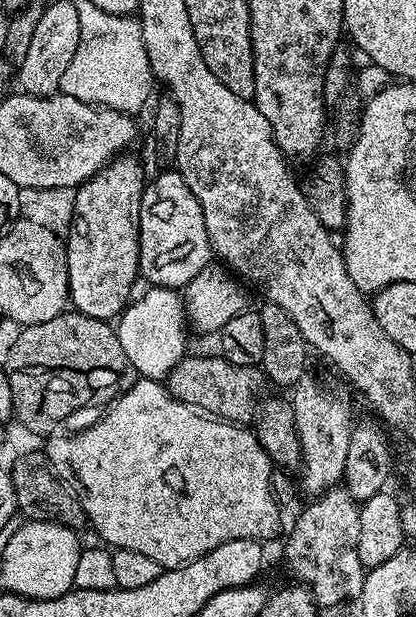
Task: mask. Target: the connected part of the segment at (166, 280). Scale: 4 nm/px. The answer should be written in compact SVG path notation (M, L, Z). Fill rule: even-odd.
M176 171L159 172L159 177L147 184L140 203L140 259L138 271L159 289L181 290L204 267L211 264L212 250L208 227L204 227L204 211L188 191L188 183Z

